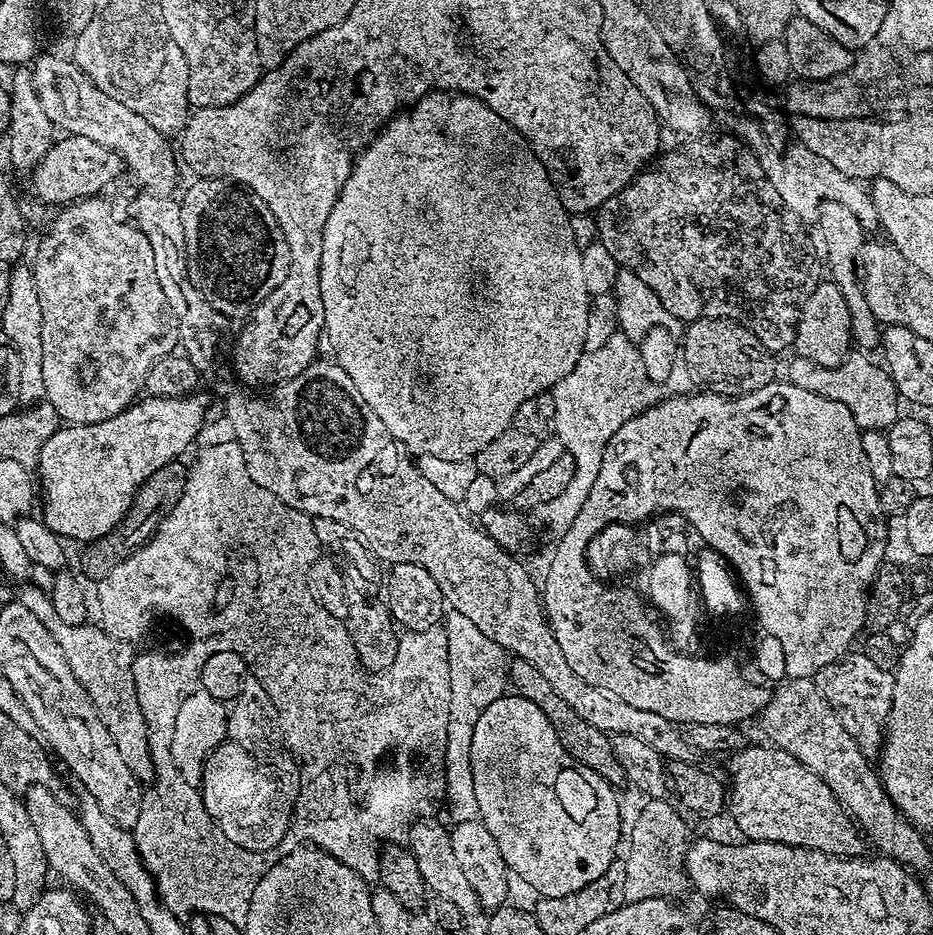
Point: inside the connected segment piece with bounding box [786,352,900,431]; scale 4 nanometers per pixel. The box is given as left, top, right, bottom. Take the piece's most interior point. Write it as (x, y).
(868, 391)

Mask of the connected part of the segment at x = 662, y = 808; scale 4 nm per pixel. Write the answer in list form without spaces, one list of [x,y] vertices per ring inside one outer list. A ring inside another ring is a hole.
[[[648,800],[632,824],[632,837],[627,837],[628,856],[623,857],[626,870],[625,897],[629,901],[676,898],[686,888],[684,856],[688,853],[690,835],[681,813],[671,808],[668,800]]]

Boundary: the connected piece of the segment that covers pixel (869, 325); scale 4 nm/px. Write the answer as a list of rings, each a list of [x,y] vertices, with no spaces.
[[[823,201],[820,206],[818,225],[820,224],[820,240],[824,243],[822,256],[826,261],[826,272],[830,275],[831,283],[838,286],[842,292],[842,298],[846,300],[846,306],[850,312],[850,326],[852,327],[852,343],[857,349],[869,350],[879,349],[882,344],[882,325],[874,318],[870,306],[866,302],[864,285],[862,283],[862,272],[858,267],[860,251],[866,243],[866,229],[860,225],[858,218],[846,210],[840,202]]]

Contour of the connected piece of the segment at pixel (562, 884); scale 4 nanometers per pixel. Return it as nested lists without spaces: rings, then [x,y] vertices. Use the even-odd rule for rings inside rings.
[[[505,694],[500,696],[494,702],[490,702],[490,706],[486,706],[486,710],[482,710],[482,718],[478,718],[478,726],[474,726],[474,738],[470,738],[470,770],[474,774],[474,794],[478,797],[478,810],[480,811],[479,819],[484,821],[486,830],[490,830],[490,834],[494,834],[494,842],[498,846],[498,850],[502,850],[502,858],[506,862],[509,873],[513,877],[516,876],[524,884],[529,884],[537,893],[537,897],[543,898],[562,898],[566,894],[574,894],[574,890],[582,890],[582,886],[590,886],[590,882],[594,882],[594,878],[602,878],[602,874],[606,874],[606,870],[610,867],[613,860],[617,859],[618,852],[616,847],[621,847],[622,836],[620,840],[620,804],[616,801],[617,789],[609,784],[607,780],[603,780],[596,772],[590,772],[586,768],[578,767],[576,761],[570,758],[570,754],[566,754],[566,750],[562,750],[562,742],[558,742],[558,734],[554,734],[554,726],[550,726],[550,721],[546,718],[546,714],[542,714],[542,710],[538,710],[538,706],[534,706],[534,702],[526,702],[526,698],[515,694]]]

